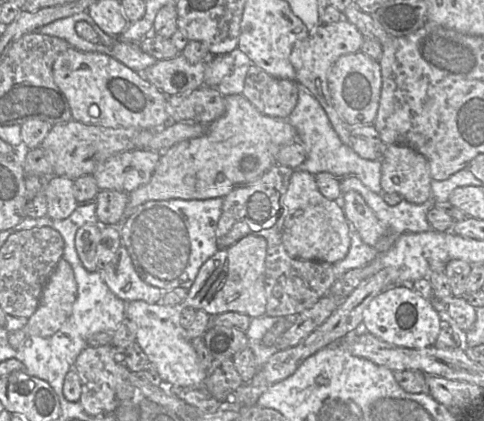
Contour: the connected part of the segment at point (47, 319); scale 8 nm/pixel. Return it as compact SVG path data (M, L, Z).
M63 257L47 280L36 311L23 327L26 336L48 338L67 321L77 297L77 282L70 263Z

